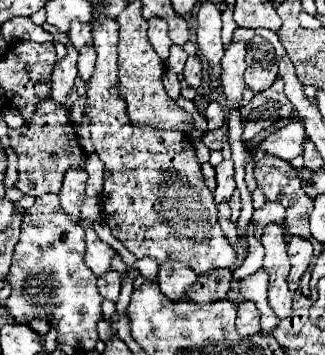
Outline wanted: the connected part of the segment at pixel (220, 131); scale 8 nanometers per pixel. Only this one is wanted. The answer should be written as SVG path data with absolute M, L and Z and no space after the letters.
M224 126L224 128L216 128L214 132L206 132L206 134L202 136L202 142L204 142L210 150L220 150L220 148L222 148L222 138L224 138L226 132L228 132L226 126Z

